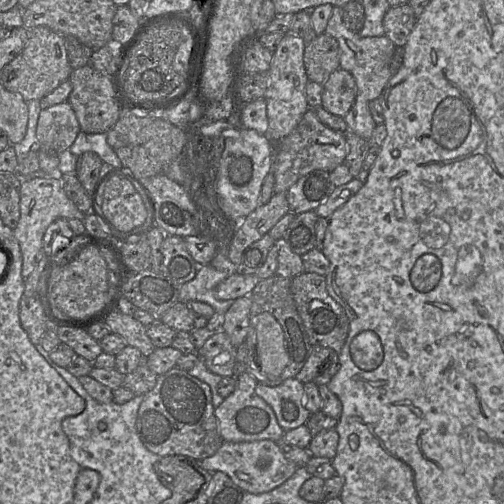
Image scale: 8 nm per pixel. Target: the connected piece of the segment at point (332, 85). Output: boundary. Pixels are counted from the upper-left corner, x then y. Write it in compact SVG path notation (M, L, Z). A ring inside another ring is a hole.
M341 68L332 72L323 84L322 107L344 118L355 102L357 86L353 76Z

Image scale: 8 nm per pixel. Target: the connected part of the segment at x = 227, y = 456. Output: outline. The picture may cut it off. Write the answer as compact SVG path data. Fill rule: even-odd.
M255 440L247 442L224 441L217 452L198 461L206 471L223 472L239 486L242 491L252 494L268 492L289 479L298 468L295 463L285 457L277 442L272 440Z

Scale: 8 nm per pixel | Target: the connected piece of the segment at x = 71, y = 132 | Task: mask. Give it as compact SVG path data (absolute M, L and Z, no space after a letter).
M68 101L41 110L36 128L40 149L60 154L69 150L79 132L77 117Z

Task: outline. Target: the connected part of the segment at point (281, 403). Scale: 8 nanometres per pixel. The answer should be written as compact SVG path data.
M288 378L275 387L258 383L255 393L272 408L284 431L306 424L311 414L305 407L304 384L296 378Z

